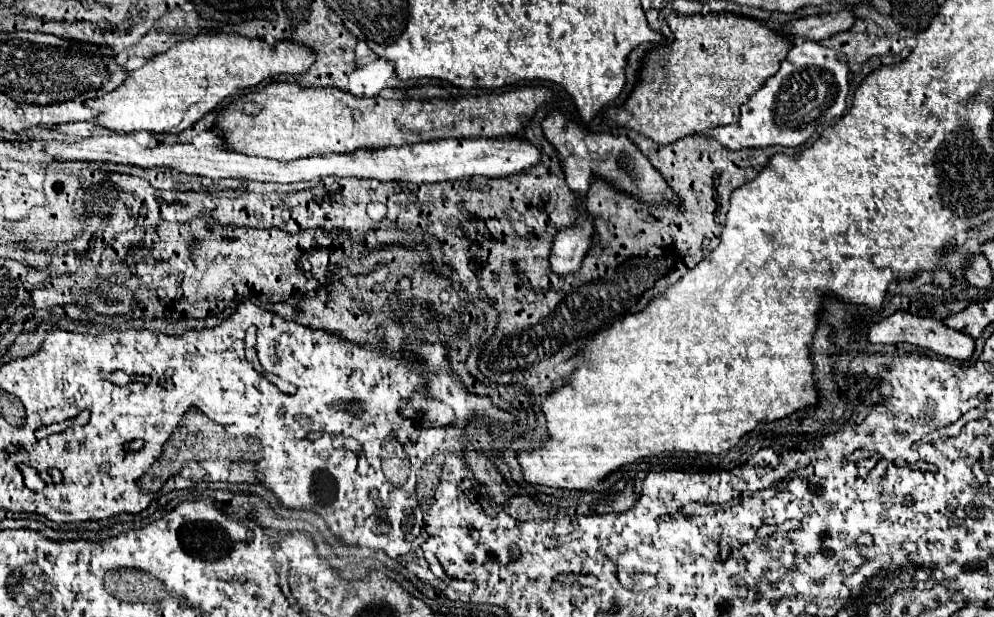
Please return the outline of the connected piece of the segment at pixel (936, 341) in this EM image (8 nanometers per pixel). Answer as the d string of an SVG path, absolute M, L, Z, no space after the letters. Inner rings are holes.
M896 312L890 318L872 324L870 326L870 342L874 344L902 344L908 342L912 346L920 346L924 350L932 350L936 354L948 356L948 358L956 358L956 360L968 360L974 354L974 338L948 328L944 322L938 322L934 318L920 318L920 316L912 316L908 312Z

